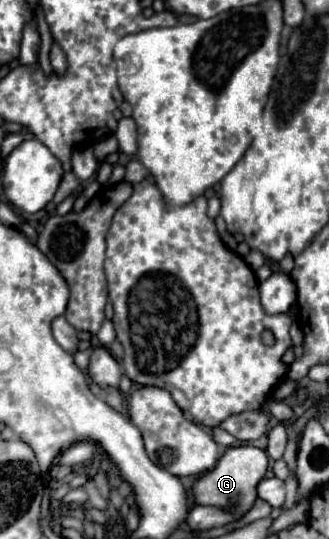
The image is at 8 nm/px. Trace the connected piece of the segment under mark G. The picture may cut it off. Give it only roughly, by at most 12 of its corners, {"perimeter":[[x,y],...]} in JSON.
{"perimeter":[[227,448],[193,482],[195,504],[239,520],[269,470],[265,450]]}

